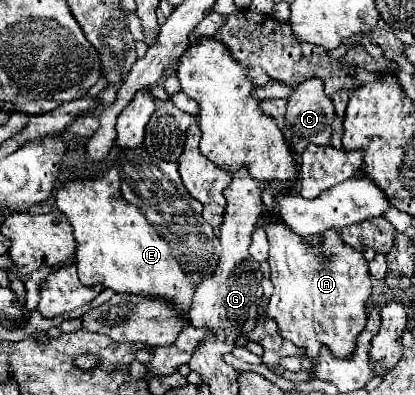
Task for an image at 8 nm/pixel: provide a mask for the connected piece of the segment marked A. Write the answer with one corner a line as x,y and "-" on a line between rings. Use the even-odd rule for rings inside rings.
270,222
268,226
264,226
264,230
268,234
268,244
270,244
270,258
268,258
272,270
270,280
274,282
274,294
268,302
266,312
278,324
280,336
304,348
304,354
314,362
310,374
314,374
316,370
318,352
322,346
328,346
328,350
338,358
350,358
356,348
356,338
360,330
364,330
366,326
366,300
372,292
368,262
364,260
362,252
344,244
336,230
324,232
322,244
304,242
298,234
292,234
292,230
280,222

